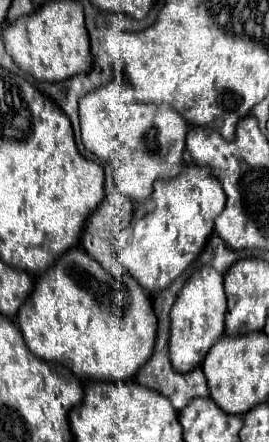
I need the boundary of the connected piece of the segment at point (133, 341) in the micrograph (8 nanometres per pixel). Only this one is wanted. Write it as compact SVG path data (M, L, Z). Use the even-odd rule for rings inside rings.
M71 248L47 274L43 280L35 284L31 298L21 306L17 314L19 330L25 338L27 348L49 362L63 362L75 376L91 378L91 380L131 380L137 370L151 358L157 338L157 318L153 312L151 296L145 292L135 278L127 274L127 284L115 280L107 270L99 266L87 252L81 248Z

